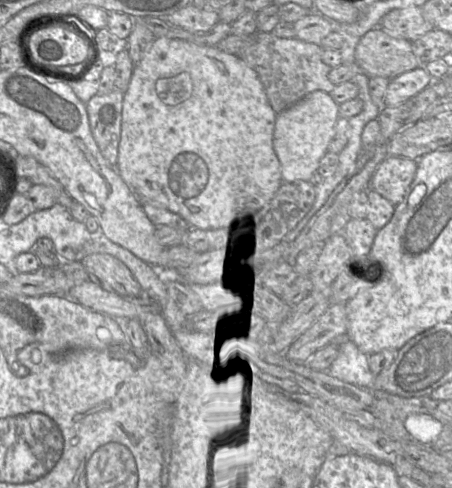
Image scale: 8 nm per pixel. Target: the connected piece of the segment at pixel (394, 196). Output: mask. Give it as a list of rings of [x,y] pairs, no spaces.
[[[387,156],[373,173],[370,189],[396,206],[413,182],[417,166],[417,160]]]

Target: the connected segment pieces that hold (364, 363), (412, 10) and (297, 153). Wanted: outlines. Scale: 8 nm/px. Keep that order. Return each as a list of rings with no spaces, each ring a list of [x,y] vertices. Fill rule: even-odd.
[[[347,338],[336,340],[339,343],[339,353],[327,372],[334,378],[360,388],[372,385],[375,375],[368,365],[368,356]]]
[[[417,6],[391,10],[382,18],[379,27],[392,37],[411,42],[433,29],[424,17],[421,7]]]
[[[324,91],[310,93],[277,115],[273,148],[280,162],[284,182],[291,183],[311,179],[317,171],[321,158],[328,151],[328,145],[334,137],[339,117],[339,105],[329,93]]]

